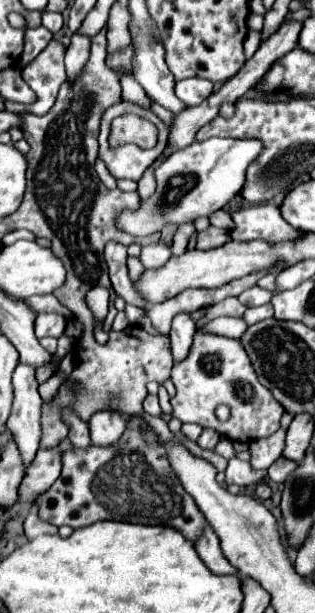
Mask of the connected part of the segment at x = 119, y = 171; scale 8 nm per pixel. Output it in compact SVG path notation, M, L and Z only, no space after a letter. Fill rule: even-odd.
M120 98L120 102L118 104L114 104L114 106L108 106L106 110L104 110L104 114L102 114L102 122L100 122L100 136L98 136L98 142L100 142L100 158L106 162L106 168L110 170L110 174L114 176L114 178L130 178L130 180L140 180L142 178L142 174L144 174L144 170L162 154L162 150L164 150L164 146L166 146L166 140L168 140L168 126L152 112L152 110L148 110L148 108L142 108L142 106L138 106L138 104L134 104L134 102L128 102L128 100L124 100L124 98ZM126 112L134 112L134 114L138 114L138 116L144 116L144 118L148 118L150 122L154 122L156 124L156 128L158 128L158 144L154 146L154 148L150 148L150 150L144 150L144 148L140 148L140 146L136 146L136 144L124 144L124 146L118 146L118 148L112 148L110 144L108 144L108 136L110 136L110 124L112 124L112 120L116 118L116 116L120 116L120 114L126 114Z

